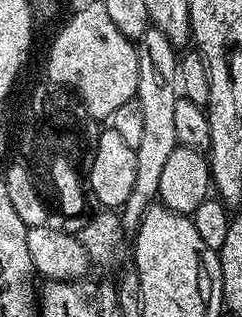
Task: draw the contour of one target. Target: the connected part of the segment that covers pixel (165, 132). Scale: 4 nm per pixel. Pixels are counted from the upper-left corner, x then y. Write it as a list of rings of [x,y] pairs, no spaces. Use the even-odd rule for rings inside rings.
[[[152,25],[141,34],[140,39],[136,40],[135,46],[139,57],[139,83],[135,98],[139,110],[143,113],[143,134],[139,140],[139,145],[135,149],[135,185],[131,188],[131,195],[127,197],[125,206],[120,208],[119,211],[121,226],[125,229],[136,229],[141,224],[141,218],[145,216],[148,207],[154,206],[159,193],[159,173],[163,173],[166,161],[179,145],[174,126],[175,103],[179,98],[178,48],[174,47],[171,41],[167,41],[167,37],[163,37],[163,33]]]

